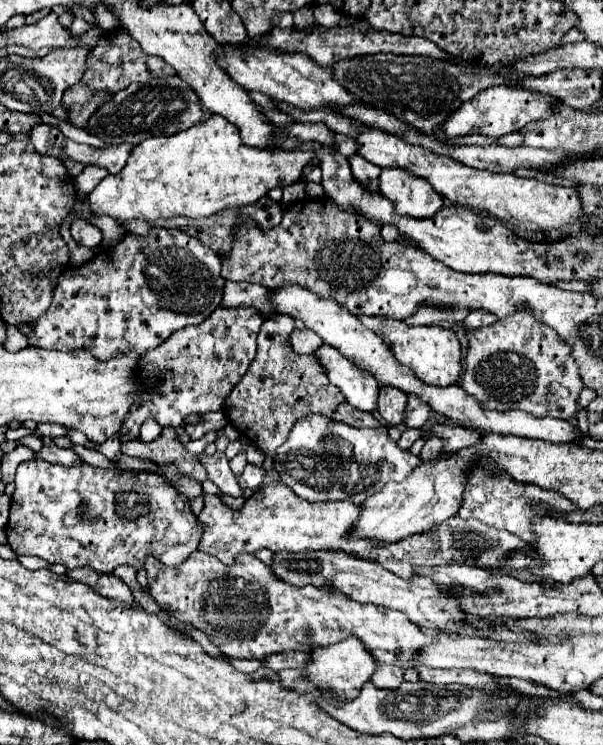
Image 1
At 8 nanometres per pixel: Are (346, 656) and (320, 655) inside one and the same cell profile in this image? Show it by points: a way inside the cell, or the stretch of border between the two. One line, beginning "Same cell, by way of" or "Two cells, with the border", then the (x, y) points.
Same cell, by way of (333, 657)

